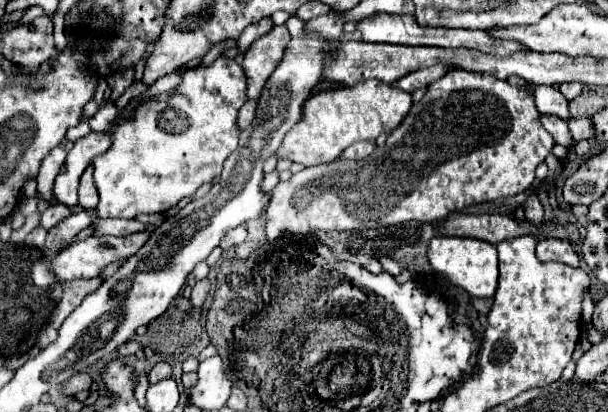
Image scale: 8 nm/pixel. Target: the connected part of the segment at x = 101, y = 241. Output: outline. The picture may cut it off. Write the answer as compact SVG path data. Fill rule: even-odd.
M135 232L129 236L89 236L83 242L77 244L69 244L65 250L61 250L55 258L53 258L53 272L59 280L75 280L75 278L95 278L101 274L101 270L111 264L111 262L121 262L131 258L131 254L135 254L149 238L149 232Z

